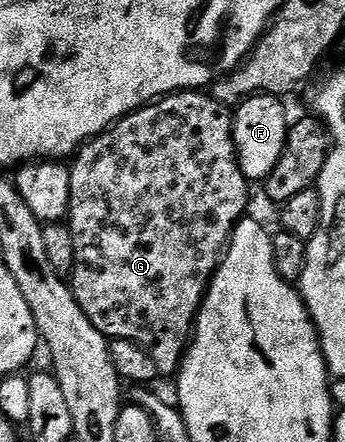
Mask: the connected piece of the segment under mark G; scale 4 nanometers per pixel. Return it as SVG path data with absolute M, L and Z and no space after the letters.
M200 90L191 92L173 92L172 95L163 97L153 103L132 112L117 120L112 127L107 128L102 135L89 140L71 161L70 167L70 210L66 224L72 231L74 242L74 254L76 265L70 277L70 287L76 296L78 306L94 322L96 329L112 340L129 340L138 346L145 348L154 358L154 366L161 377L175 377L178 372L177 365L171 364L175 361L176 340L171 336L175 328L195 329L196 316L204 305L204 296L208 292L208 285L220 267L222 257L225 255L228 241L232 238L232 231L241 220L245 219L248 208L248 188L250 181L244 177L240 169L240 163L236 157L236 143L232 137L233 109L205 94Z

